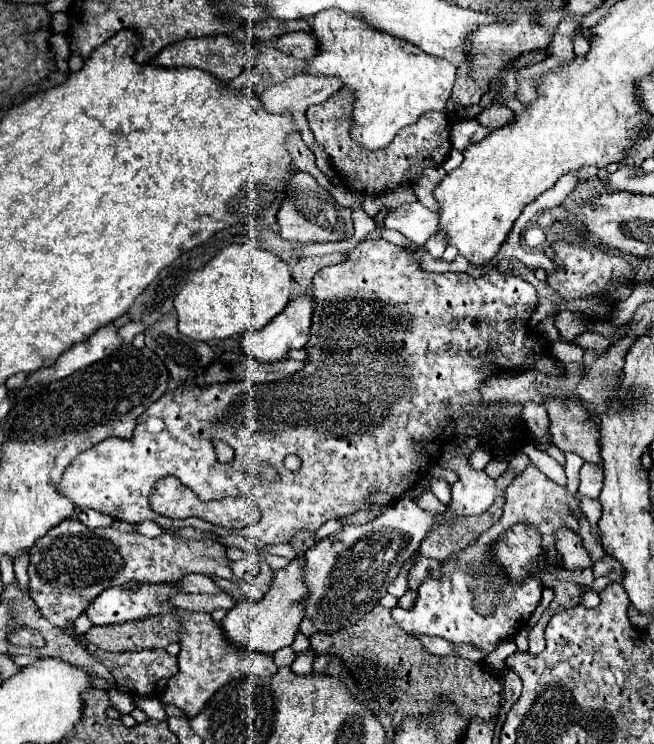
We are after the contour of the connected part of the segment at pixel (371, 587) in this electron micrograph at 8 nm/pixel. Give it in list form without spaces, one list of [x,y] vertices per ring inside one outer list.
[[[400,497],[392,505],[388,505],[388,509],[374,521],[358,527],[342,527],[334,535],[310,547],[306,551],[306,585],[308,585],[306,615],[314,617],[316,629],[334,633],[356,623],[366,611],[372,611],[372,607],[386,595],[386,587],[398,575],[402,563],[420,547],[420,541],[426,537],[426,533],[440,517],[442,515],[432,515],[420,509],[416,503],[412,503],[410,497]]]

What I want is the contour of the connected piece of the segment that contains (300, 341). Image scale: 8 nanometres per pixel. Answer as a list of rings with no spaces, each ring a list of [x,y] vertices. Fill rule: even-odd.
[[[296,293],[284,311],[268,323],[268,327],[262,327],[260,331],[248,331],[244,335],[244,349],[258,361],[262,363],[274,363],[280,359],[288,357],[290,349],[302,349],[308,341],[310,333],[310,319],[312,319],[312,307],[314,307],[314,297],[310,293]]]

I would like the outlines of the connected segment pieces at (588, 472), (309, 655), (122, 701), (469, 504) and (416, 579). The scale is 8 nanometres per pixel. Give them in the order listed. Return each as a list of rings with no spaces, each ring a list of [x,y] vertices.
[[[592,463],[582,465],[582,481],[580,481],[580,493],[592,499],[598,499],[604,485],[604,471],[602,467],[592,467]]]
[[[308,649],[296,657],[296,661],[292,663],[292,671],[298,675],[306,675],[308,671],[312,671],[312,661],[314,661],[314,653]]]
[[[112,687],[107,691],[110,701],[121,714],[130,714],[135,709],[133,699],[127,693],[122,693]]]
[[[450,441],[444,447],[444,453],[440,457],[440,465],[446,469],[452,469],[460,475],[460,481],[452,485],[454,499],[448,505],[448,513],[454,517],[466,517],[466,515],[480,515],[484,513],[496,497],[500,497],[506,487],[510,485],[510,473],[506,471],[502,477],[492,479],[484,471],[474,471],[468,465],[468,457],[454,453],[456,441]]]
[[[418,555],[414,567],[412,567],[410,573],[408,573],[408,589],[410,589],[410,591],[416,591],[416,587],[418,587],[424,579],[428,579],[428,575],[432,575],[432,571],[440,571],[440,563],[442,563],[442,561],[428,559],[426,555]]]

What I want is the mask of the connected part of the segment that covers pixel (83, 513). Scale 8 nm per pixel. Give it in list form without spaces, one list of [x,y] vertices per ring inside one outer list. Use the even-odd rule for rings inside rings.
[[[76,509],[76,517],[86,525],[86,527],[108,527],[112,525],[114,519],[102,515],[102,513],[96,513],[92,509]]]

